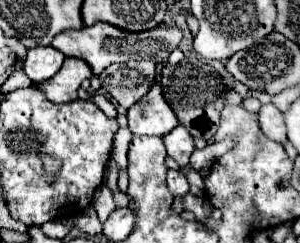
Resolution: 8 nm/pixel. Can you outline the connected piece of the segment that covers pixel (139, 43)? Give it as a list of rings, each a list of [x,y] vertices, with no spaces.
[[[171,21],[171,23],[161,23],[151,31],[139,31],[139,33],[131,33],[125,29],[117,29],[111,27],[111,23],[95,23],[91,27],[83,27],[79,31],[65,31],[59,33],[51,47],[59,49],[61,53],[65,53],[65,57],[79,57],[83,61],[87,61],[93,69],[95,75],[99,75],[105,67],[109,67],[111,63],[127,63],[129,59],[143,59],[143,57],[151,57],[155,59],[157,65],[161,65],[171,51],[179,49],[183,41],[183,29]]]

